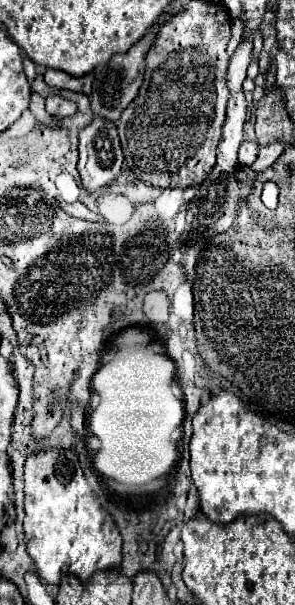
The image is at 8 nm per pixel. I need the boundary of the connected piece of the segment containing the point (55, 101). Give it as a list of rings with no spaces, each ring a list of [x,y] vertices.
[[[52,94],[46,98],[46,112],[58,118],[66,118],[66,116],[74,116],[76,114],[76,104],[70,100],[64,100],[58,94]]]

